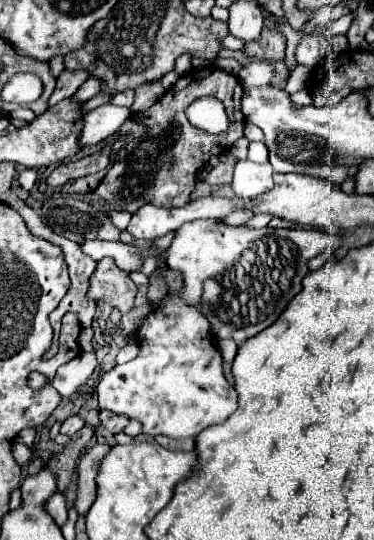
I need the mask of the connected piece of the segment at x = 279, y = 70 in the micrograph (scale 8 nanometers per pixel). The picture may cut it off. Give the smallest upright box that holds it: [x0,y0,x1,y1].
[244,17,287,87]

